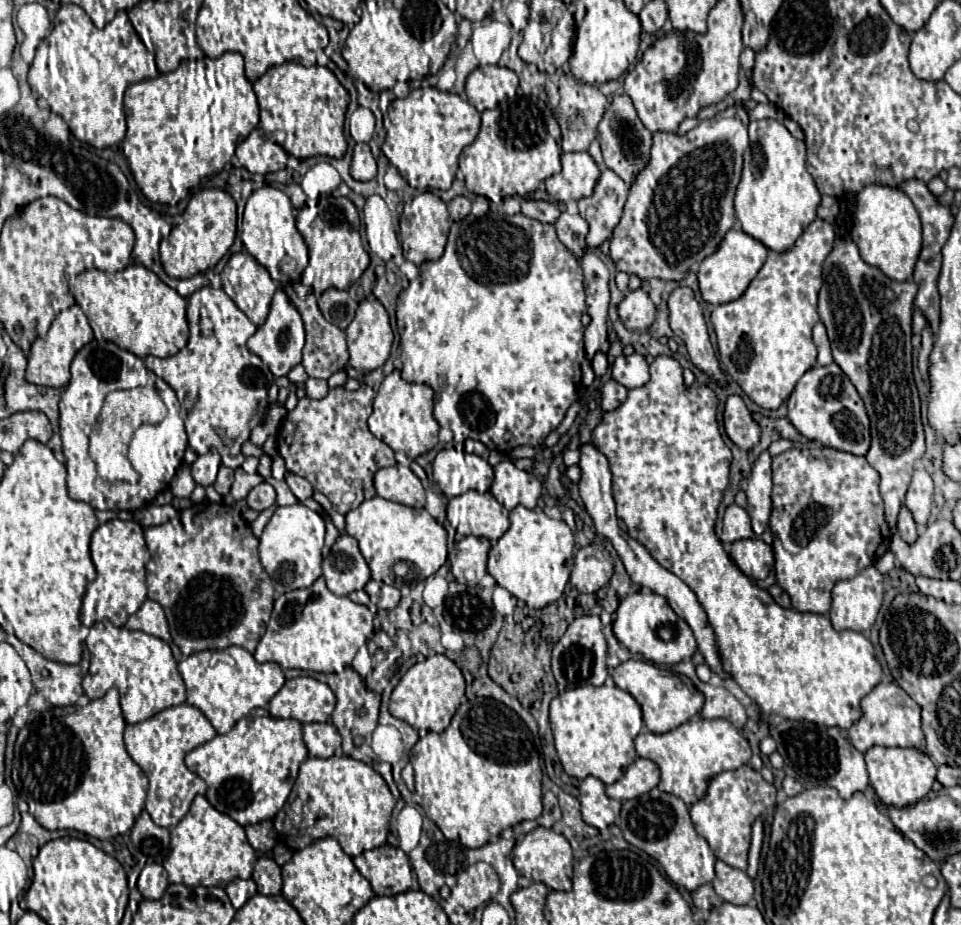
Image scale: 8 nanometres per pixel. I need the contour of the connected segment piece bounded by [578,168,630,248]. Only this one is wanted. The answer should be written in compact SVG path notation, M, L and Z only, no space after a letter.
M602 170L592 196L578 200L580 216L590 224L588 246L600 246L612 236L612 230L620 222L622 208L628 198L628 186L612 170Z

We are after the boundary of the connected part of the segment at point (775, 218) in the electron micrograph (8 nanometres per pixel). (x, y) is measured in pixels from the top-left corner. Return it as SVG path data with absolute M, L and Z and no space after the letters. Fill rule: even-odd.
M778 120L750 122L750 150L744 158L744 174L736 190L736 216L742 230L774 252L788 250L804 228L816 218L820 192L806 170L806 146Z

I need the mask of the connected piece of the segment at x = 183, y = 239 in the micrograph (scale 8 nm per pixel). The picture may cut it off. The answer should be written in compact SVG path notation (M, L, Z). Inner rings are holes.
M210 188L196 192L186 210L184 222L174 226L168 236L168 248L162 248L162 266L172 278L190 278L214 268L218 260L230 250L236 238L236 202L224 190Z

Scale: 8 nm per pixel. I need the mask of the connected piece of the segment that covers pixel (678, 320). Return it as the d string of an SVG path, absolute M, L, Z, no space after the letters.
M678 286L668 298L668 322L676 336L680 336L688 348L690 360L704 370L712 380L724 384L724 374L714 356L714 348L708 338L702 308L694 298L692 288Z

